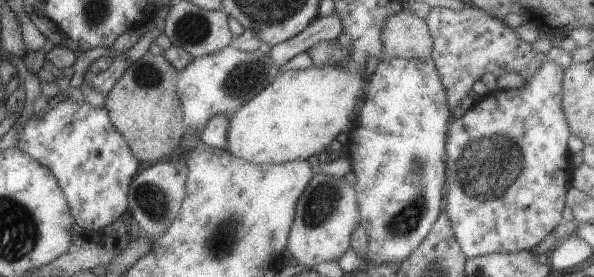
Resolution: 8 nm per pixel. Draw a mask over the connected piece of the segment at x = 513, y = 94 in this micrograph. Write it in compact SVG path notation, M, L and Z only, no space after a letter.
M546 58L540 69L525 79L525 86L495 90L476 100L460 119L448 126L446 140L445 204L455 238L463 254L478 257L491 253L530 250L563 222L566 194L572 186L572 165L567 148L570 126L562 107L564 68Z

